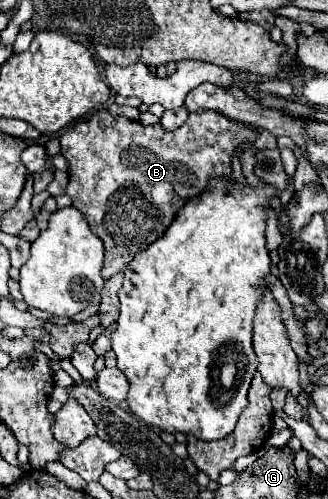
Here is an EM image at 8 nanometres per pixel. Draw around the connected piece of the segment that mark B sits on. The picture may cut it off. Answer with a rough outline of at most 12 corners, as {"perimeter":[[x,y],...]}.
{"perimeter":[[97,107],[59,137],[103,277],[255,139],[217,111],[171,133]]}

